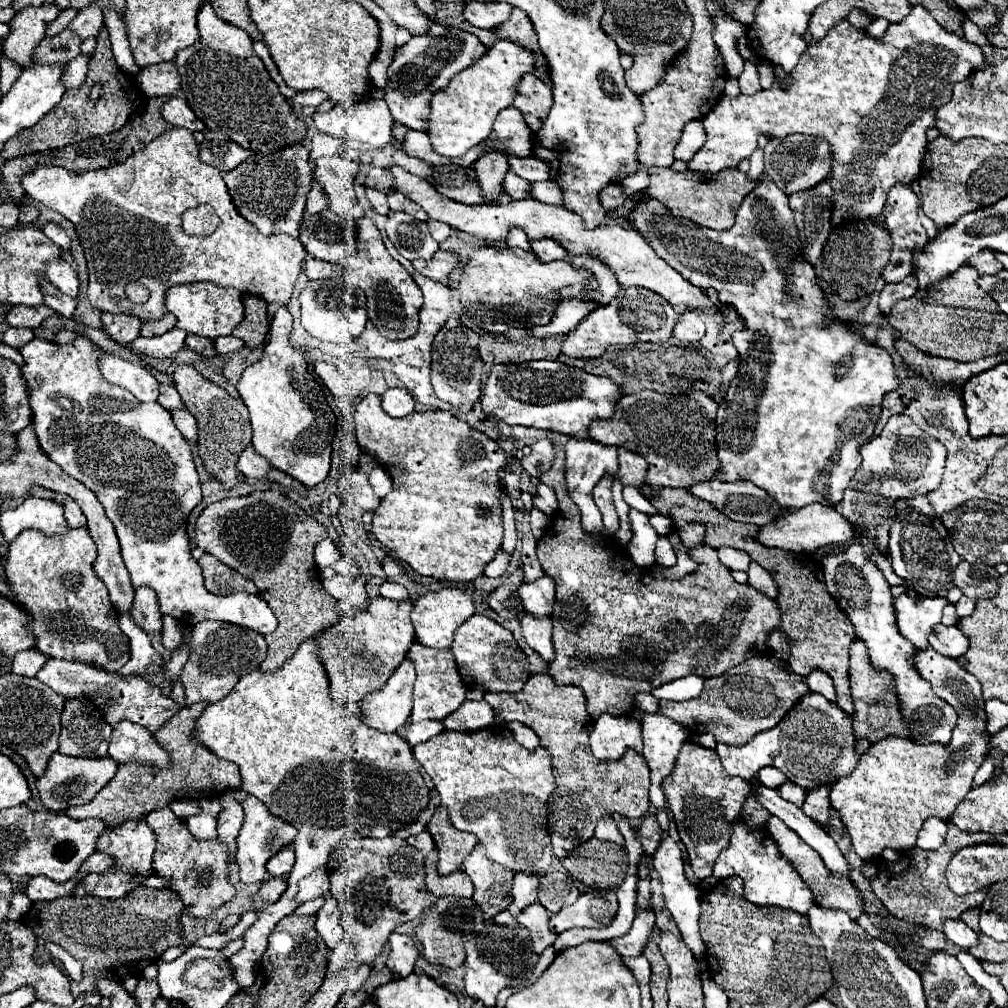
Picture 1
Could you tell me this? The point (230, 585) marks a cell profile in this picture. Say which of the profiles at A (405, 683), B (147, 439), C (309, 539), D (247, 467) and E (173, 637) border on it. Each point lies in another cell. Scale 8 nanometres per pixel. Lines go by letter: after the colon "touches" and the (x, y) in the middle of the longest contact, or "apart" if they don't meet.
A: apart
B: touches (214, 593)
C: touches (234, 570)
D: apart
E: apart

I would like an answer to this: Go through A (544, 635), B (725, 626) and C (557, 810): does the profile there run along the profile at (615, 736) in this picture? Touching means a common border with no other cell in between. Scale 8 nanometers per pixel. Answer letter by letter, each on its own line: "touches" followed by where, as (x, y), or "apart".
A: apart
B: touches (612, 715)
C: touches (606, 760)

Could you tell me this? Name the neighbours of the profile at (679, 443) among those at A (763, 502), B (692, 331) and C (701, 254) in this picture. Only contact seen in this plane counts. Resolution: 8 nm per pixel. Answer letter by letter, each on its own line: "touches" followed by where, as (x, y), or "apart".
A: touches (702, 481)
B: apart
C: touches (715, 441)

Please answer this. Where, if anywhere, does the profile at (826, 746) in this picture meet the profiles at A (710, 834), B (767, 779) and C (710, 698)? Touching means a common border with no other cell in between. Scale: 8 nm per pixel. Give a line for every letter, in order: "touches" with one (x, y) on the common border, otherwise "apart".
A: touches (724, 769)
B: touches (773, 767)
C: touches (764, 729)

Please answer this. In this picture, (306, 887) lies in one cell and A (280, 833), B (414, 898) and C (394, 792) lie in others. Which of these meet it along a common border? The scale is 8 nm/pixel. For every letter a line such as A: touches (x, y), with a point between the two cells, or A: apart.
A: apart
B: touches (329, 880)
C: touches (297, 891)

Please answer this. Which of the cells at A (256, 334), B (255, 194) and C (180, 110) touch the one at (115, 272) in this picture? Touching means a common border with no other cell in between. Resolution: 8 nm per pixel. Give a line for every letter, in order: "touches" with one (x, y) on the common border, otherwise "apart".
A: touches (257, 296)
B: touches (247, 220)
C: touches (184, 127)

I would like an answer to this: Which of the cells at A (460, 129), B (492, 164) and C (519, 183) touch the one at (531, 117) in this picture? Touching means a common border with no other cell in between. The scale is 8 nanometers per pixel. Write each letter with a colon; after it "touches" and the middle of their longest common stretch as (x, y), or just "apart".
A: touches (518, 85)
B: apart
C: apart

